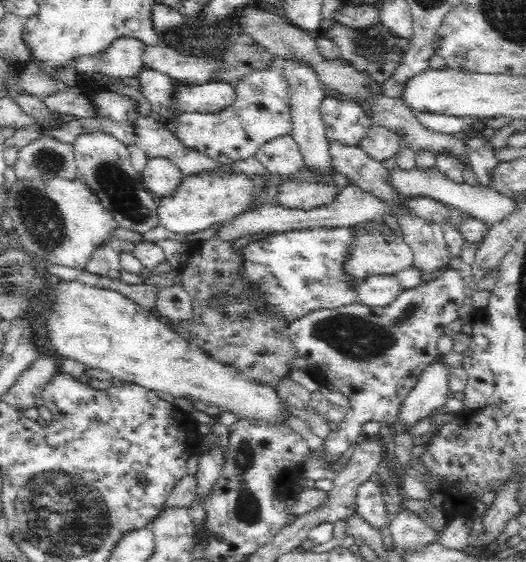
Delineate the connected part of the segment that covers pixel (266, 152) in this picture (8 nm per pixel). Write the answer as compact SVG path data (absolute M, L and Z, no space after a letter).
M291 134L283 135L265 144L255 157L270 174L295 175L304 167L299 146L294 142Z

